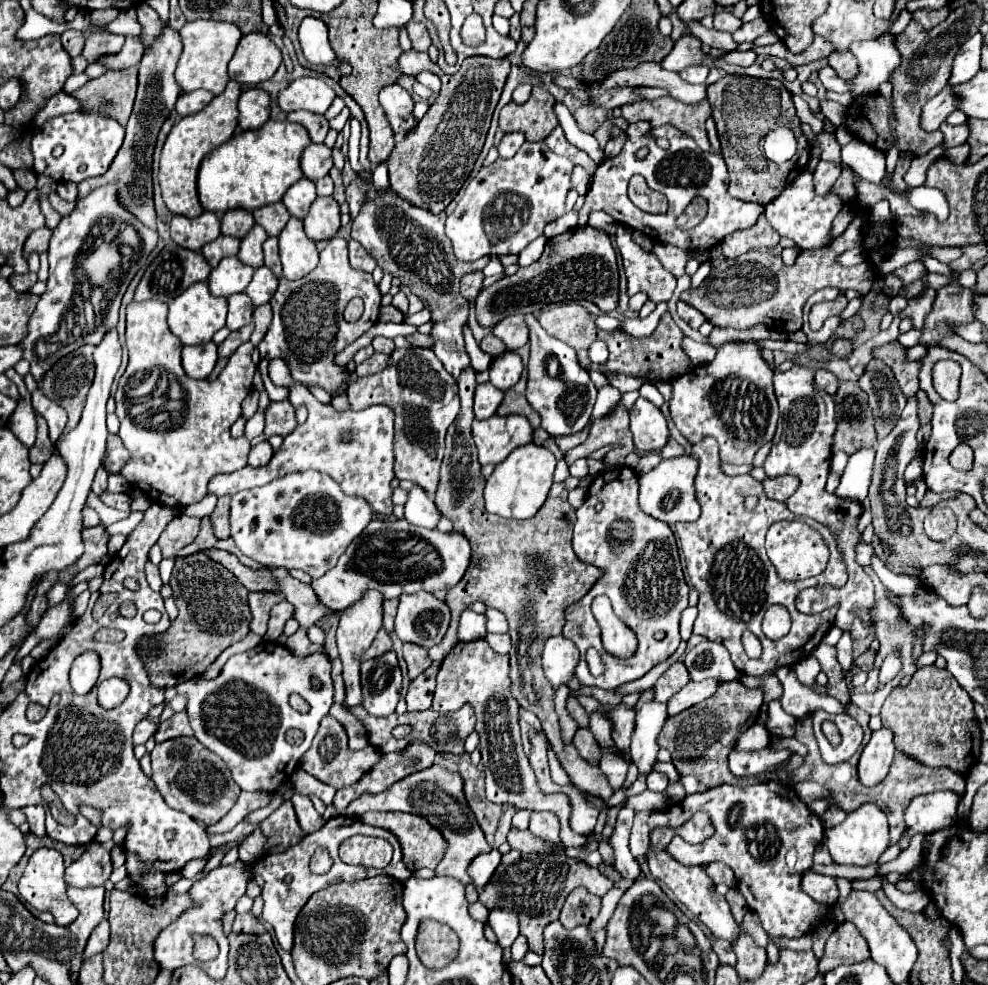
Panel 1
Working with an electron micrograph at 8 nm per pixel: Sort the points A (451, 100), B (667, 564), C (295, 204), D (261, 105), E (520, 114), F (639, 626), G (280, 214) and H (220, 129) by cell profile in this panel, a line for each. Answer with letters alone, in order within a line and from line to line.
A
B F
C
D
E
G
H

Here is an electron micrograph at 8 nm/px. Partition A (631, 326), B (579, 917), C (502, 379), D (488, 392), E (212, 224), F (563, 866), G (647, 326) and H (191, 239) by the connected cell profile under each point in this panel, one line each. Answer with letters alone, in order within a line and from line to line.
A G
B
C
D
E H
F

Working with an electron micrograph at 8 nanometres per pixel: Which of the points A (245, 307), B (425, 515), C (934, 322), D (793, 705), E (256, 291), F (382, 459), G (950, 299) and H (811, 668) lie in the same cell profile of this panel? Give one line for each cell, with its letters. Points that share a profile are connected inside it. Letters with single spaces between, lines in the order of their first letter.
A
B
C G
D
E
F
H

